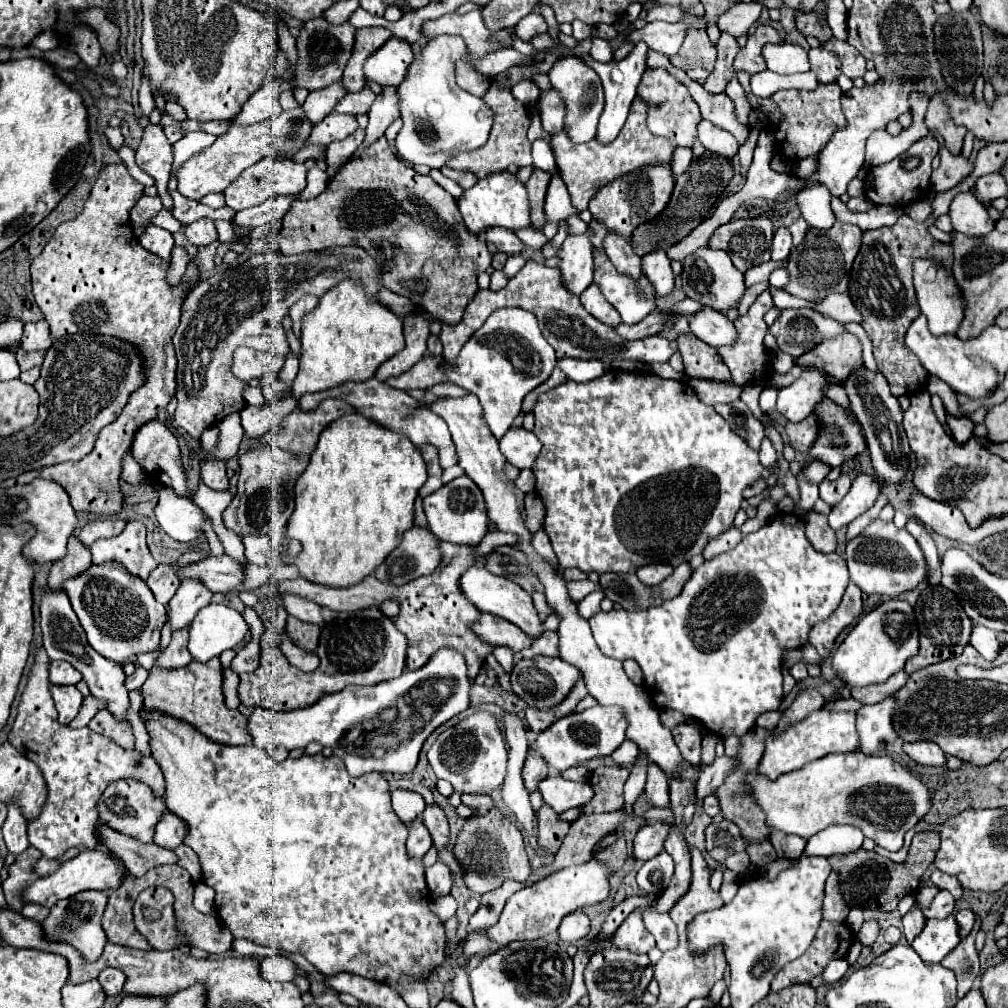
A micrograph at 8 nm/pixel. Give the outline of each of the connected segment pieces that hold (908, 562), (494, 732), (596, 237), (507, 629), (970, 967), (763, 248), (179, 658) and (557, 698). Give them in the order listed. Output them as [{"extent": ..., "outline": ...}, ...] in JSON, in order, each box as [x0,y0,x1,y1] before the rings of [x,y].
[{"extent":[846,518,928,598],"outline":[[[880,518],[872,520],[856,538],[848,540],[846,562],[850,578],[866,594],[886,594],[896,598],[914,590],[918,584],[928,582],[928,566],[918,542],[904,528],[900,530],[894,522],[882,522]]]},{"extent":[428,710,508,794],"outline":[[[478,710],[464,718],[458,726],[440,732],[432,748],[428,750],[428,762],[438,778],[448,780],[460,794],[490,794],[506,776],[508,748],[496,716],[486,710]]]},{"extent":[588,218,608,250],"outline":[[[592,218],[592,221],[588,224],[588,227],[592,229],[593,234],[591,236],[591,242],[598,250],[604,250],[603,241],[608,232],[603,222],[599,219]]]},{"extent":[470,614,534,652],"outline":[[[480,614],[480,618],[470,626],[472,632],[486,644],[490,644],[492,648],[496,646],[508,646],[514,652],[520,652],[524,648],[528,648],[534,640],[530,640],[528,636],[522,636],[520,628],[514,628],[514,624],[494,616],[494,614]]]},{"extent":[942,926,980,998],"outline":[[[974,926],[972,934],[966,936],[944,960],[942,966],[952,970],[958,980],[958,998],[966,996],[974,984],[974,978],[980,974],[978,964],[978,952],[974,948],[974,936],[978,932],[978,926]]]},{"extent":[708,216,774,272],"outline":[[[756,216],[756,220],[732,220],[722,224],[710,236],[708,246],[726,250],[740,272],[770,260],[770,240],[774,226],[768,216]]]},{"extent":[154,628,190,670],"outline":[[[188,628],[172,634],[172,642],[168,644],[168,648],[164,652],[158,652],[154,660],[156,668],[170,670],[170,668],[184,668],[190,664],[190,654],[186,652],[186,632]]]},{"extent":[510,656,580,710],"outline":[[[536,656],[532,660],[520,660],[510,676],[510,684],[512,684],[512,692],[518,694],[522,700],[528,702],[528,706],[536,706],[540,710],[548,710],[558,706],[566,694],[572,690],[572,686],[576,684],[580,676],[580,670],[560,658],[548,658],[548,656]]]}]

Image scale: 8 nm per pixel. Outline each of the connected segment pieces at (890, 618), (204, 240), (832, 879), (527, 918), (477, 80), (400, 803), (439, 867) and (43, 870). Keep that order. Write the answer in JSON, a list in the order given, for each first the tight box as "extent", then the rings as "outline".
[{"extent":[832,600,920,686],"outline":[[[888,600],[860,618],[860,622],[834,652],[832,666],[836,674],[846,682],[846,686],[870,686],[886,682],[892,674],[900,672],[906,660],[916,656],[918,650],[920,642],[914,608],[904,600]]]},{"extent":[184,220,218,246],"outline":[[[196,220],[194,224],[188,224],[184,228],[184,236],[194,246],[208,246],[218,238],[212,220]]]},{"extent":[824,872,850,920],"outline":[[[830,872],[826,880],[826,898],[824,898],[824,918],[826,920],[846,920],[850,908],[848,902],[840,894],[840,876],[838,872]]]},{"extent":[464,860,610,960],"outline":[[[590,860],[580,866],[570,866],[564,870],[558,870],[544,880],[536,882],[530,888],[524,888],[508,898],[504,910],[498,916],[498,922],[482,932],[470,930],[464,938],[464,954],[470,960],[482,960],[490,952],[498,952],[504,946],[508,946],[514,940],[538,940],[548,934],[554,934],[560,920],[574,912],[576,908],[598,904],[608,898],[610,886],[608,886],[608,870],[598,860]]]},{"extent":[454,60,490,96],"outline":[[[458,60],[458,62],[454,64],[454,74],[456,74],[456,84],[458,84],[462,90],[466,90],[466,92],[470,92],[470,94],[474,94],[474,96],[484,96],[486,86],[490,86],[490,78],[478,74],[478,72],[474,72],[474,70],[470,70],[468,64],[462,62],[462,60]]]},{"extent":[392,790,426,824],"outline":[[[394,790],[392,792],[392,806],[394,806],[394,812],[398,814],[398,818],[408,824],[408,822],[416,820],[422,814],[422,810],[426,808],[426,802],[416,792]]]},{"extent":[426,862,452,896],"outline":[[[436,862],[434,866],[426,868],[426,882],[434,896],[444,896],[452,890],[452,874],[442,862]]]},{"extent":[35,857,60,877],"outline":[[[42,857],[35,865],[35,872],[41,877],[52,874],[59,868],[60,864],[54,859]]]}]

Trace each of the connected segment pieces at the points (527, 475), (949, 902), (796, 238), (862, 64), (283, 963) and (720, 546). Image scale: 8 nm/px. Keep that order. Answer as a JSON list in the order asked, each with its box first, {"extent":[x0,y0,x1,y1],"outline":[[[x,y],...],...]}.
[{"extent":[514,470,534,492],"outline":[[[526,470],[526,472],[520,472],[520,476],[514,480],[514,484],[524,492],[532,492],[534,490],[534,472],[532,470]]]},{"extent":[916,891,956,918],"outline":[[[940,891],[928,908],[922,908],[918,904],[916,904],[916,908],[920,908],[926,918],[946,918],[954,913],[955,903],[956,900],[950,893]]]},{"extent":[789,216,809,247],"outline":[[[802,216],[789,226],[789,230],[792,234],[793,245],[796,247],[798,244],[802,243],[804,236],[806,236],[809,226]]]},{"extent":[822,38,866,80],"outline":[[[832,38],[830,42],[824,42],[822,46],[832,50],[840,58],[844,76],[854,80],[854,78],[862,78],[866,74],[866,60],[864,60],[864,56],[860,52],[854,52],[854,48],[850,48],[848,42]]]},{"extent":[262,956,296,982],"outline":[[[284,956],[262,960],[262,976],[270,982],[290,982],[296,976],[296,964]]]},{"extent":[702,526,742,560],"outline":[[[732,526],[732,528],[730,528],[726,534],[722,534],[718,540],[710,542],[710,544],[704,548],[702,556],[704,556],[704,560],[710,560],[710,558],[714,558],[714,556],[718,556],[718,554],[722,554],[722,552],[726,552],[726,550],[732,550],[740,540],[742,540],[742,532],[740,532],[736,526]]]}]

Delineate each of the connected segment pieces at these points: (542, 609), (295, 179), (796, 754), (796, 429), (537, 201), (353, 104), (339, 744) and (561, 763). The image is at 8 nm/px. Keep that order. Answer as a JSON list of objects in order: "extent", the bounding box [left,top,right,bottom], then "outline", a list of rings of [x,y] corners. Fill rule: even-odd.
[{"extent":[532,592,552,620],"outline":[[[534,592],[534,594],[532,594],[532,598],[534,598],[534,606],[536,606],[538,614],[542,616],[542,620],[546,620],[546,618],[552,614],[552,610],[548,608],[548,602],[546,602],[544,594],[542,594],[542,592]]]},{"extent":[224,157,306,212],"outline":[[[272,157],[263,159],[264,161],[260,161],[242,172],[236,178],[236,182],[232,182],[228,186],[228,192],[224,192],[226,206],[230,206],[238,212],[238,210],[256,206],[256,204],[260,204],[272,196],[278,196],[280,192],[296,194],[296,192],[302,192],[306,188],[306,166],[303,163],[296,163],[289,159],[277,160]]]},{"extent":[758,710,858,780],"outline":[[[816,710],[804,720],[790,724],[782,734],[766,738],[766,750],[758,764],[758,772],[768,780],[776,780],[780,774],[798,770],[810,760],[818,760],[826,754],[836,752],[854,752],[858,750],[858,732],[856,732],[856,714],[854,712],[826,712]]]},{"extent":[786,416,818,452],"outline":[[[808,416],[806,420],[802,420],[798,424],[790,422],[786,426],[786,434],[788,434],[790,444],[794,446],[794,450],[808,452],[808,448],[812,448],[814,440],[818,438],[818,420],[816,420],[816,416]]]},{"extent":[526,168,550,228],"outline":[[[534,168],[532,176],[526,182],[526,190],[528,190],[528,202],[530,202],[530,226],[532,228],[542,228],[544,224],[544,194],[550,182],[550,174]]]},{"extent":[334,88,376,114],"outline":[[[362,88],[360,92],[354,94],[346,94],[334,108],[334,112],[338,114],[364,114],[368,112],[370,104],[374,102],[376,94],[370,88]]]},{"extent":[246,650,472,776],"outline":[[[442,650],[436,652],[430,662],[420,670],[404,670],[402,676],[370,686],[370,688],[344,688],[334,696],[326,696],[314,708],[304,708],[298,712],[270,712],[264,708],[254,708],[246,722],[246,732],[252,738],[252,746],[256,748],[276,748],[284,746],[292,748],[306,748],[312,740],[320,742],[326,748],[332,748],[336,756],[346,762],[350,776],[362,776],[368,772],[392,772],[392,774],[408,774],[416,768],[420,748],[424,740],[444,722],[454,718],[456,714],[468,708],[468,692],[472,682],[466,678],[466,664],[458,652]],[[436,678],[450,678],[454,680],[452,694],[444,700],[440,708],[434,708],[424,714],[426,724],[410,724],[402,718],[378,718],[384,712],[390,712],[402,702],[414,688],[422,686],[428,680]]]},{"extent":[528,706,628,772],"outline":[[[592,706],[580,714],[568,714],[560,720],[556,720],[550,728],[540,732],[528,742],[528,748],[534,750],[538,756],[544,758],[544,762],[556,770],[562,772],[570,766],[582,764],[586,760],[598,758],[598,756],[610,756],[626,738],[628,720],[622,712],[622,708],[616,706]]]}]

